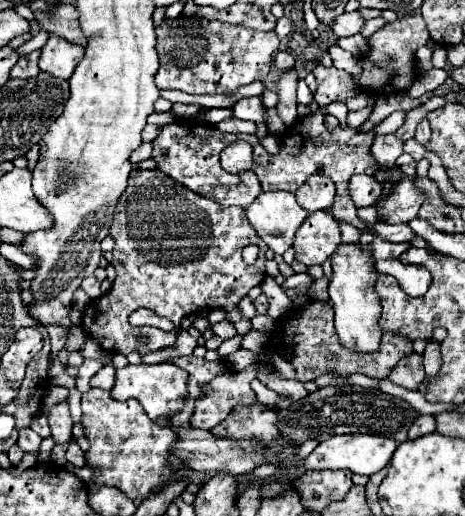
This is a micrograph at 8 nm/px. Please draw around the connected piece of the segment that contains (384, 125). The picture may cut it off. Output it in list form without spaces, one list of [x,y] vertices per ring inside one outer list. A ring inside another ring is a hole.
[[[403,110],[393,112],[393,114],[391,114],[389,118],[385,118],[379,126],[375,126],[375,134],[379,136],[379,134],[387,134],[387,132],[397,132],[397,130],[403,126],[405,118],[407,118],[407,114],[405,114]]]

